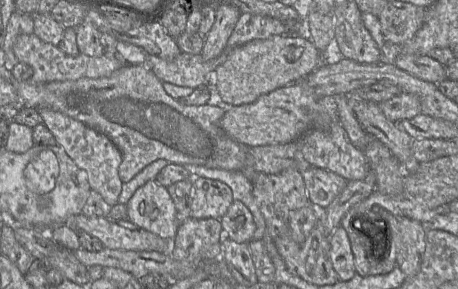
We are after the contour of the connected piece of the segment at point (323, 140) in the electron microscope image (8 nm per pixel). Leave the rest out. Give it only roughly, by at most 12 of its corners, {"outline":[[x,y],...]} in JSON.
{"outline":[[340,122],[295,142],[312,166],[348,181],[370,171]]}

